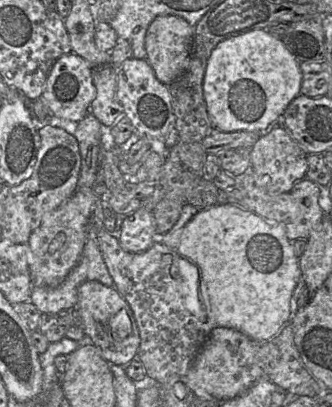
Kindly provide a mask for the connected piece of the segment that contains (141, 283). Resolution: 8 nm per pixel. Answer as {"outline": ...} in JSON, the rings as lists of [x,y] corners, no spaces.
{"outline":[[[104,227],[99,231],[98,243],[107,269],[114,281],[114,287],[129,304],[136,319],[140,335],[138,359],[143,363],[149,378],[162,387],[171,387],[177,381],[186,383],[186,373],[197,353],[215,327],[207,318],[200,296],[198,270],[176,250],[156,240],[145,252],[131,253],[122,249],[115,233],[109,233]]]}

